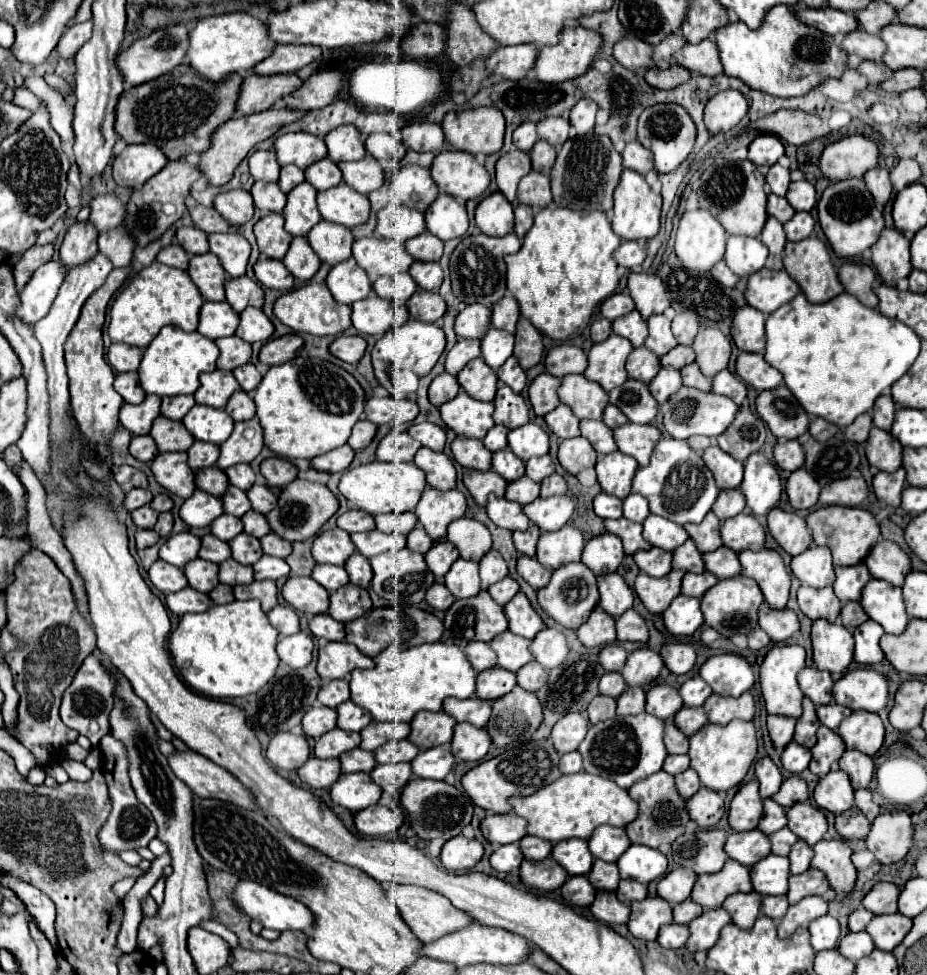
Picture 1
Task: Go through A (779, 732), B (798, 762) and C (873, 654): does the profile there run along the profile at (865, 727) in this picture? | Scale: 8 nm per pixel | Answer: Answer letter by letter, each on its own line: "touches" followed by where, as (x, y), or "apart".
A: apart
B: apart
C: apart

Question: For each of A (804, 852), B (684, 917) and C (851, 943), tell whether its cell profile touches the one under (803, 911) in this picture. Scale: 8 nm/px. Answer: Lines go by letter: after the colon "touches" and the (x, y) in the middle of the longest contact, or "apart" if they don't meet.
A: apart
B: apart
C: apart

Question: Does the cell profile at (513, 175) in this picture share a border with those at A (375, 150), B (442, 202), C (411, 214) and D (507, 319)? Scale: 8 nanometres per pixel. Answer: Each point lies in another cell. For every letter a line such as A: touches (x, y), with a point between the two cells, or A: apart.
A: apart
B: apart
C: apart
D: apart

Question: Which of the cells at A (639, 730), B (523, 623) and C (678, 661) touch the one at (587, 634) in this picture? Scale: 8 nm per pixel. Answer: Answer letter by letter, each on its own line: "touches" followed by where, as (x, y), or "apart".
A: apart
B: apart
C: apart

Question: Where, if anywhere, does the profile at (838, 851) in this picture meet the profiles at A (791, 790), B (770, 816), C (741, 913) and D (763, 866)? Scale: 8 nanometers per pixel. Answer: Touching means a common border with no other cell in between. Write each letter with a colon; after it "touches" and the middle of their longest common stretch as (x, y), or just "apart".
A: apart
B: apart
C: apart
D: apart

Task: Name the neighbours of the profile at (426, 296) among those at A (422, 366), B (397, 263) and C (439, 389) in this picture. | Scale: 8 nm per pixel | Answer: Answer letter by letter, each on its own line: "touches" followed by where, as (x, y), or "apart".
A: touches (424, 321)
B: apart
C: apart

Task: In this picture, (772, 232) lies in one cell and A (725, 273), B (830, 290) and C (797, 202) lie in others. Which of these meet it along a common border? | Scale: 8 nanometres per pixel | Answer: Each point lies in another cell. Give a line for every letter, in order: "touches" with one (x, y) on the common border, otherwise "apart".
A: apart
B: touches (782, 254)
C: apart

